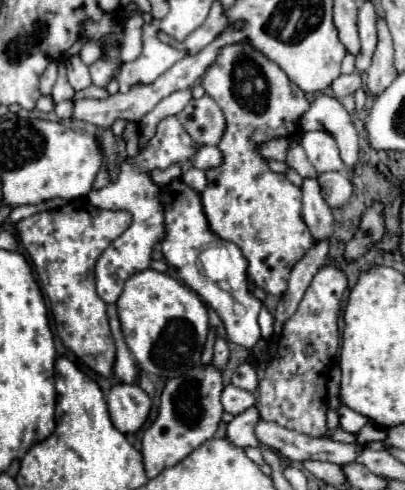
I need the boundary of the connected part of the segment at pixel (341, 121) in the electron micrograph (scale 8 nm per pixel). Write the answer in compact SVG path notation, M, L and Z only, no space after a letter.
M320 94L310 104L310 110L302 116L300 128L304 132L310 130L328 132L338 142L344 164L348 168L354 168L358 164L358 132L350 114L340 104L340 100L328 94Z

